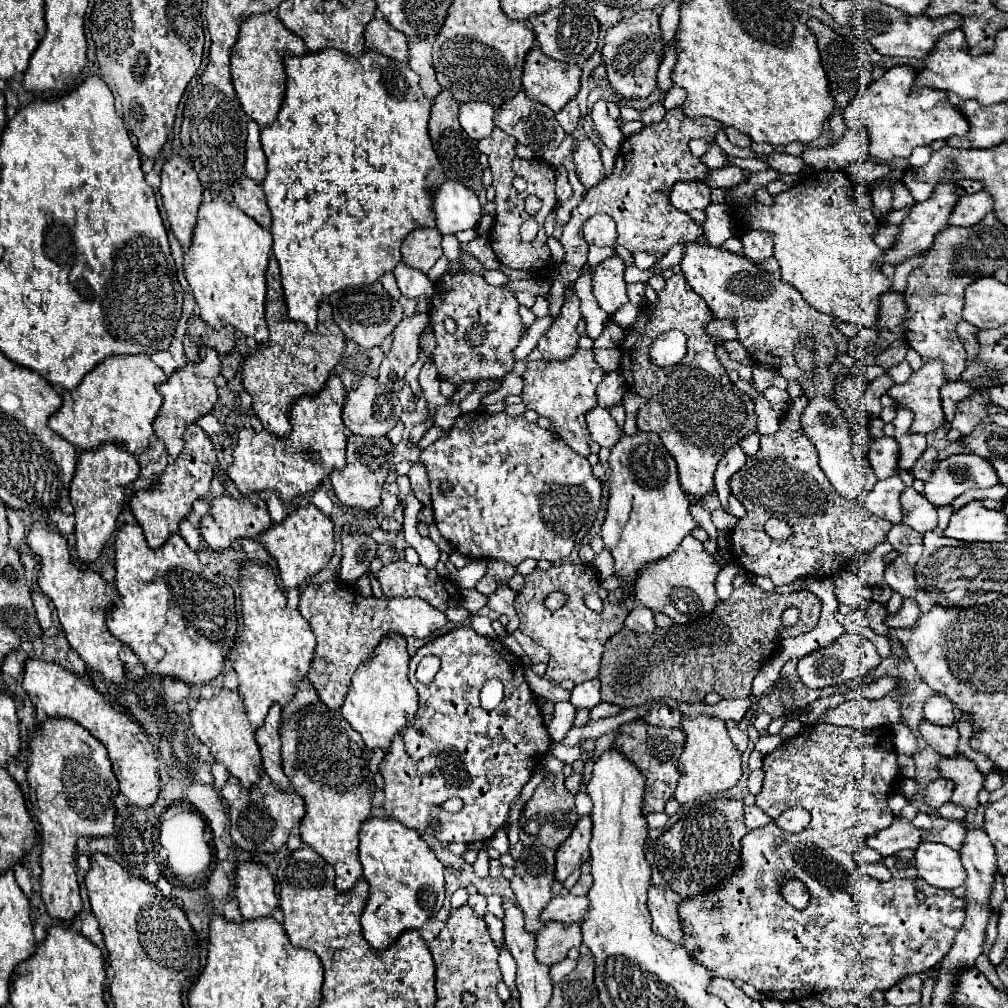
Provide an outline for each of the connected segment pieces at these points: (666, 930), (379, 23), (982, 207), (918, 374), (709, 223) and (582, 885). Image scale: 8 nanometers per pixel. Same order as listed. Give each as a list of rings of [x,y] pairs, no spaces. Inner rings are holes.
[[[652,887],[648,891],[648,911],[652,915],[652,929],[666,937],[670,941],[682,941],[682,923],[678,915],[678,905],[680,905],[680,895],[672,893],[672,889],[664,887]]]
[[[372,19],[366,27],[366,49],[396,61],[408,61],[408,39],[404,33],[392,29],[384,19]]]
[[[978,191],[972,195],[962,195],[950,215],[950,225],[956,227],[972,227],[976,221],[980,221],[986,213],[994,209],[994,199],[988,191]]]
[[[930,361],[914,371],[906,383],[896,384],[888,389],[890,397],[906,403],[912,409],[914,421],[911,431],[930,433],[942,425],[944,413],[940,389],[944,383],[948,383],[944,375],[944,363]]]
[[[712,203],[708,205],[706,215],[708,219],[704,223],[704,235],[712,245],[720,247],[726,239],[734,235],[734,213],[726,203]]]
[[[582,873],[580,879],[578,879],[578,883],[570,889],[570,893],[572,895],[586,895],[586,891],[590,889],[590,885],[592,885],[592,875],[590,873]]]

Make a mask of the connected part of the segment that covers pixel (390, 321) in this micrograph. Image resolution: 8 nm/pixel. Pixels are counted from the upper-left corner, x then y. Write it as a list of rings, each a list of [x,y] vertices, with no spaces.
[[[374,283],[368,287],[344,289],[340,293],[334,293],[330,297],[330,305],[334,309],[334,321],[344,331],[344,335],[364,349],[378,347],[388,335],[392,335],[396,325],[402,321],[400,303],[394,301],[380,283]]]

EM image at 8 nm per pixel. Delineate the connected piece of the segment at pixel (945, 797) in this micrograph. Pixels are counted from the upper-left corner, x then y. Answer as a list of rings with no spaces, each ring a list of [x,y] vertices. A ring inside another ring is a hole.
[[[936,779],[932,781],[928,787],[926,787],[926,799],[928,799],[928,805],[932,809],[938,809],[940,805],[948,803],[950,797],[952,797],[952,789],[954,789],[954,783],[950,779]]]

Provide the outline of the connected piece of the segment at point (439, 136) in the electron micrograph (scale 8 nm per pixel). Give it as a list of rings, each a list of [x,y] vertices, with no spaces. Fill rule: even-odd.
[[[442,91],[436,97],[436,103],[432,103],[432,117],[428,123],[428,131],[430,131],[430,139],[434,143],[434,151],[438,155],[440,165],[444,167],[444,175],[450,181],[458,181],[464,187],[472,189],[474,193],[478,193],[478,199],[482,203],[486,203],[486,191],[482,191],[482,167],[480,167],[480,151],[476,147],[476,141],[472,141],[464,129],[458,123],[458,103],[454,101],[454,97],[448,91]]]

